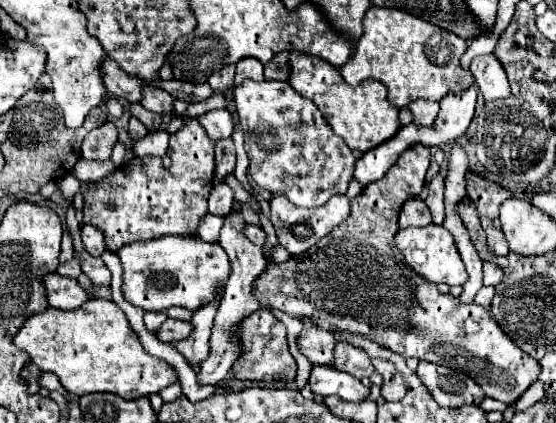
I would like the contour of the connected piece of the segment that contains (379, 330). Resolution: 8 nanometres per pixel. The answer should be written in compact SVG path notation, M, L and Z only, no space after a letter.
M414 145L406 149L380 181L366 185L360 197L352 199L352 211L344 223L336 225L336 229L332 229L324 239L320 239L302 255L296 255L286 263L270 263L254 281L252 293L256 295L260 307L278 309L298 319L306 317L316 327L330 333L338 331L364 335L402 357L416 357L462 371L472 377L488 397L512 405L536 381L536 373L540 371L538 361L512 345L510 337L506 337L506 333L500 329L490 309L484 309L476 303L460 303L454 295L442 295L436 285L422 281L422 277L416 277L412 269L408 269L400 249L396 249L394 245L394 235L398 231L396 217L400 213L400 205L422 191L428 165L428 147Z

